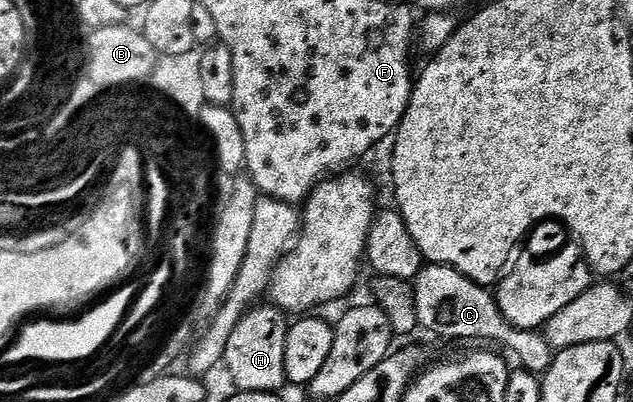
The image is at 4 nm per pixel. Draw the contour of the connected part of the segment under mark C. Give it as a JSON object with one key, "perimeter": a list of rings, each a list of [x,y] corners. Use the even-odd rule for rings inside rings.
{"perimeter":[[[428,263],[416,276],[413,289],[417,322],[423,330],[441,338],[497,342],[513,352],[526,371],[537,376],[549,368],[555,354],[544,335],[537,330],[523,331],[510,326],[498,308],[496,297],[484,285],[471,282],[453,267]]]}

